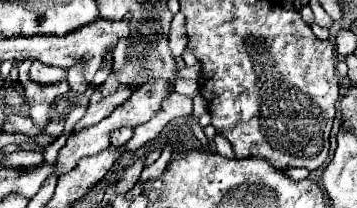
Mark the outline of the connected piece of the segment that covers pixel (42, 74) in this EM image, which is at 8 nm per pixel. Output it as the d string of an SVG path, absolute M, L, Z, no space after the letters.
M32 63L28 77L40 85L52 85L52 83L66 79L66 69L58 69L58 67L42 65L42 63Z

